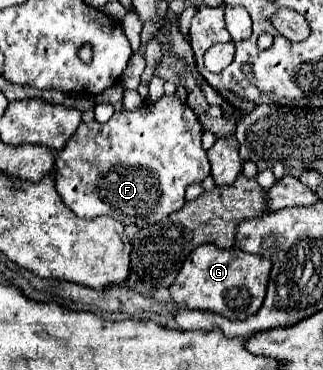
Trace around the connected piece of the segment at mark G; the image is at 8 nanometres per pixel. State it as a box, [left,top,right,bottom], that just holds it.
[170,245,272,321]

